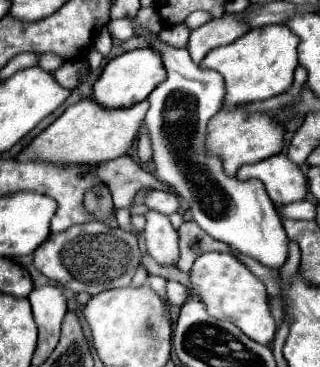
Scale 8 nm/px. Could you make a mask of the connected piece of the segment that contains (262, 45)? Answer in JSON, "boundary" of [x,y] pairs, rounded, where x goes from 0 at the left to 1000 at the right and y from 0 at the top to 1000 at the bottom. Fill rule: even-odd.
{"boundary":[[[819,68],[788,79],[775,95],[738,106],[719,123],[663,134],[638,161],[631,183],[669,188],[700,210],[706,226],[706,286],[769,286],[788,275],[825,275],[906,243],[919,221],[919,193],[931,183],[925,128],[931,101],[900,68]]]}

